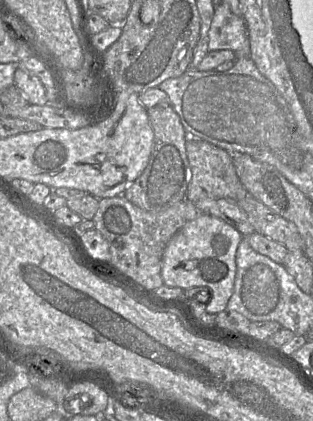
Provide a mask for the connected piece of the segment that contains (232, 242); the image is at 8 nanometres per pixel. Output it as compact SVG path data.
M200 213L182 226L165 246L161 267L164 285L183 290L207 289L210 293L207 313L224 311L233 294L237 272L236 252L242 239L241 233L225 221L208 213Z

